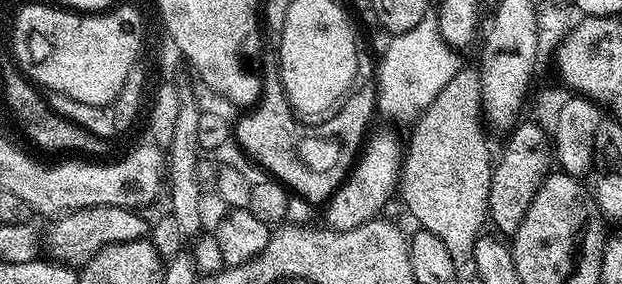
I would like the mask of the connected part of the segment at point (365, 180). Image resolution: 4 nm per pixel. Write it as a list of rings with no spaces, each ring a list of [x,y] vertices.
[[[381,131],[370,134],[367,142],[364,144],[363,150],[358,154],[352,171],[349,172],[344,183],[329,196],[327,206],[324,208],[325,215],[329,218],[328,226],[335,231],[350,231],[359,225],[363,225],[367,221],[378,218],[382,214],[381,211],[389,203],[389,198],[394,198],[395,192],[399,187],[401,178],[401,165],[403,162],[403,143],[396,139],[389,131]]]

